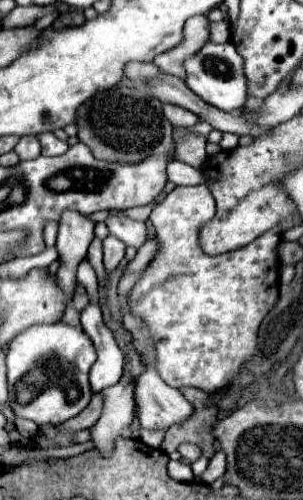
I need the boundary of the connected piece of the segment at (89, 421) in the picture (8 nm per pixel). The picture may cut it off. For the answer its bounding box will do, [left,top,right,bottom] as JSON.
[58,393,102,431]

